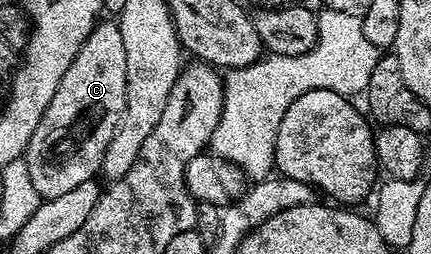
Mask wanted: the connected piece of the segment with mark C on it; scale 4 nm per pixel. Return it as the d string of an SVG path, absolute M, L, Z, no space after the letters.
M102 20L95 25L76 60L68 64L56 96L52 96L30 137L24 157L32 185L44 200L64 196L64 192L72 192L72 188L91 181L101 171L108 140L112 140L112 132L120 124L126 99L128 60L124 60L124 36L120 36L117 21L106 21L110 22Z

